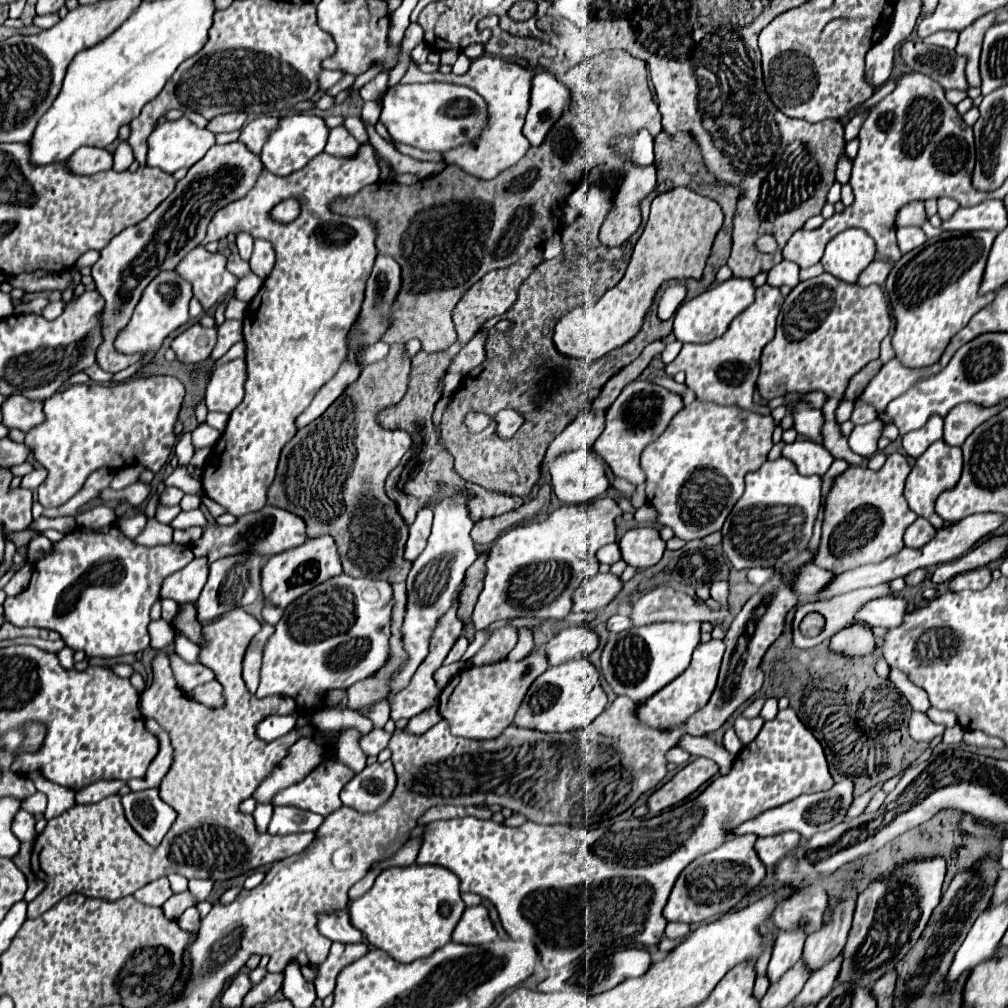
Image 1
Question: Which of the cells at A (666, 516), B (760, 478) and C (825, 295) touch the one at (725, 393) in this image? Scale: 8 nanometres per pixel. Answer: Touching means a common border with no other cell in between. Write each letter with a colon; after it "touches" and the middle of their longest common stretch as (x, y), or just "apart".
A: touches (710, 401)
B: apart
C: touches (773, 337)

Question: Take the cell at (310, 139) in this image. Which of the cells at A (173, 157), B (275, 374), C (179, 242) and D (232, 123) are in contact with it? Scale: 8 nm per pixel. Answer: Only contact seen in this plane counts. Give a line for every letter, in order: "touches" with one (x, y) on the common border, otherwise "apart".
A: apart
B: touches (295, 171)
C: touches (262, 161)
D: apart

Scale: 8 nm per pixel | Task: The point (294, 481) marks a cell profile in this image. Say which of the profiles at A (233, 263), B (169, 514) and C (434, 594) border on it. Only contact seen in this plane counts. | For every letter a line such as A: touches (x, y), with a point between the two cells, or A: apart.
A: apart
B: apart
C: touches (408, 571)

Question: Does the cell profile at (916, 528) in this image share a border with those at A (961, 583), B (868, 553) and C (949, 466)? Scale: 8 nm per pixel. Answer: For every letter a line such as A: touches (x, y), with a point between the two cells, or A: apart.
A: apart
B: touches (905, 531)
C: touches (928, 521)

